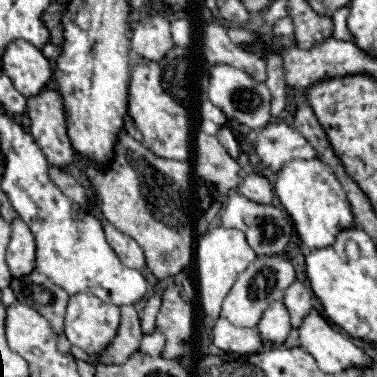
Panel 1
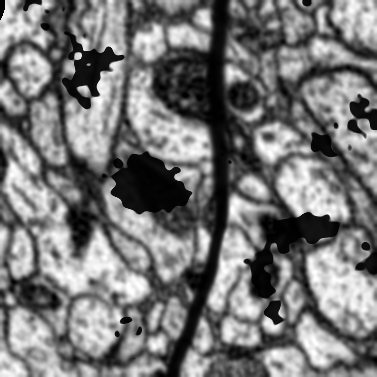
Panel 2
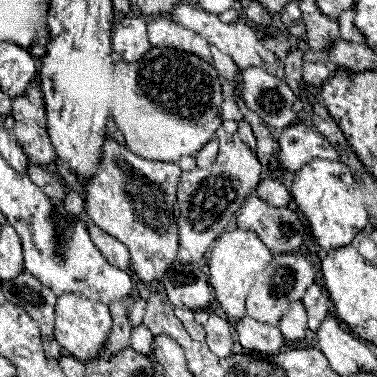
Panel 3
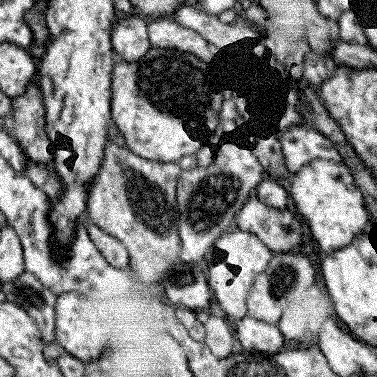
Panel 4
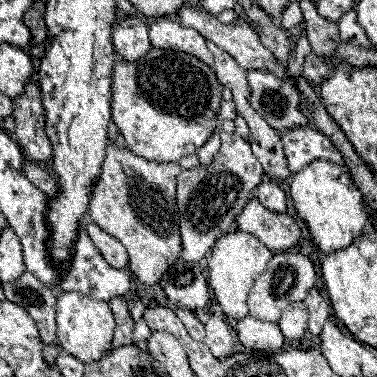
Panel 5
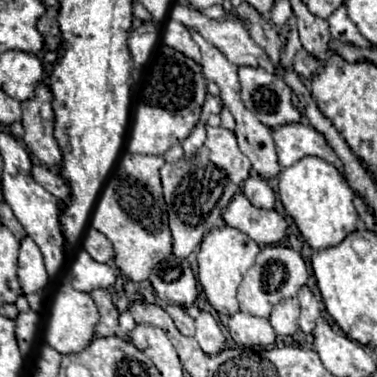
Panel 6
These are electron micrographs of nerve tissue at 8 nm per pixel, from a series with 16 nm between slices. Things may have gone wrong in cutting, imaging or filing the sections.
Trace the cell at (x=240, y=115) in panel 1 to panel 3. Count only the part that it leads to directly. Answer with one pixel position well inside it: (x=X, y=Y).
(x=274, y=104)

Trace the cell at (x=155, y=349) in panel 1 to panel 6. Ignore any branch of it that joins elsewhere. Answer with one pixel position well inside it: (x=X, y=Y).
(x=127, y=324)

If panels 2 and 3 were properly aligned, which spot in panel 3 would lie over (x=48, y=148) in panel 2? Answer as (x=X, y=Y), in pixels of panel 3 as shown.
(x=33, y=145)

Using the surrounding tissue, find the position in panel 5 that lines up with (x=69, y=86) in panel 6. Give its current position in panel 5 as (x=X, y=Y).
(x=56, y=80)

